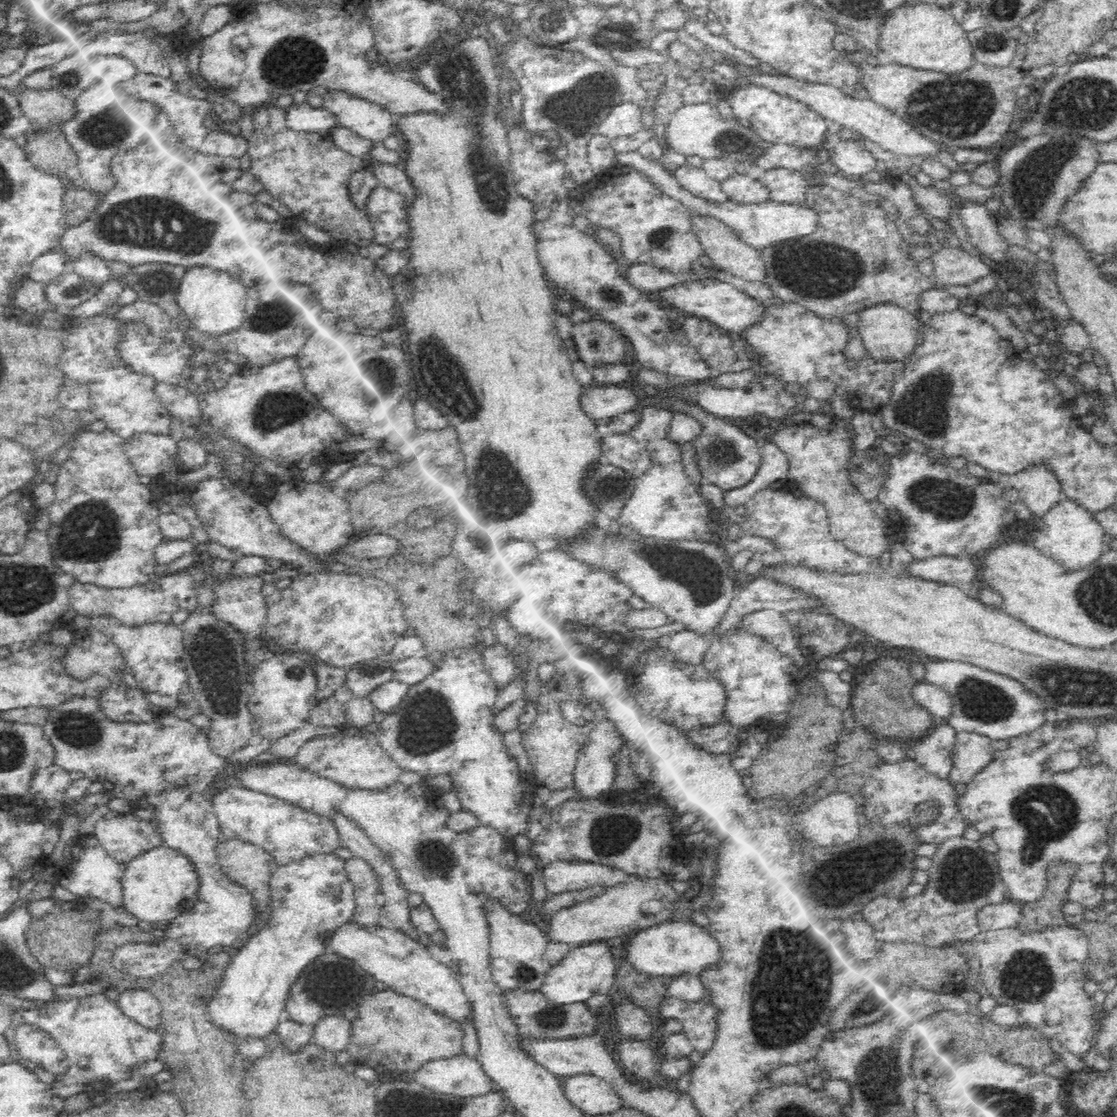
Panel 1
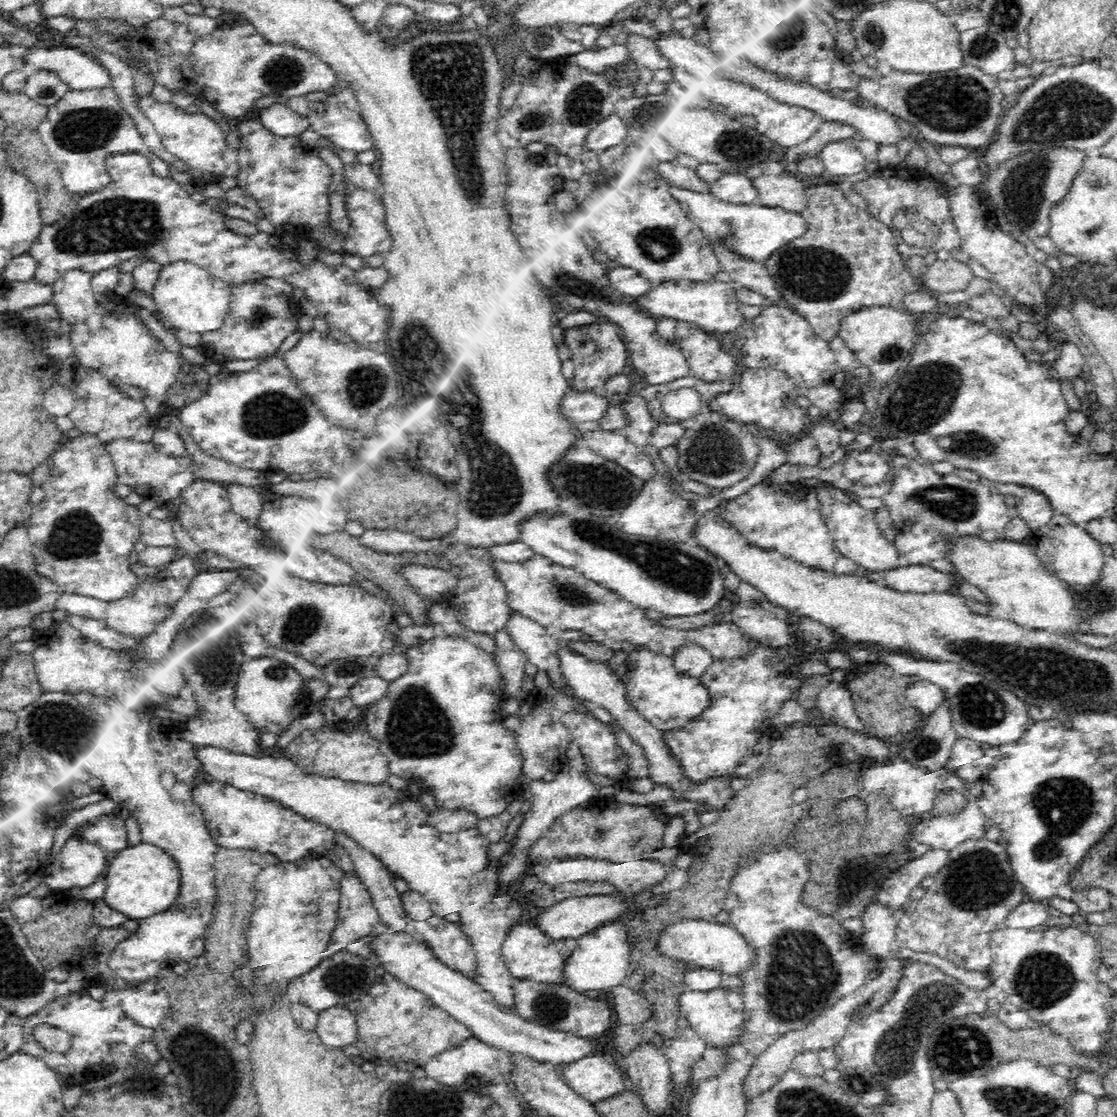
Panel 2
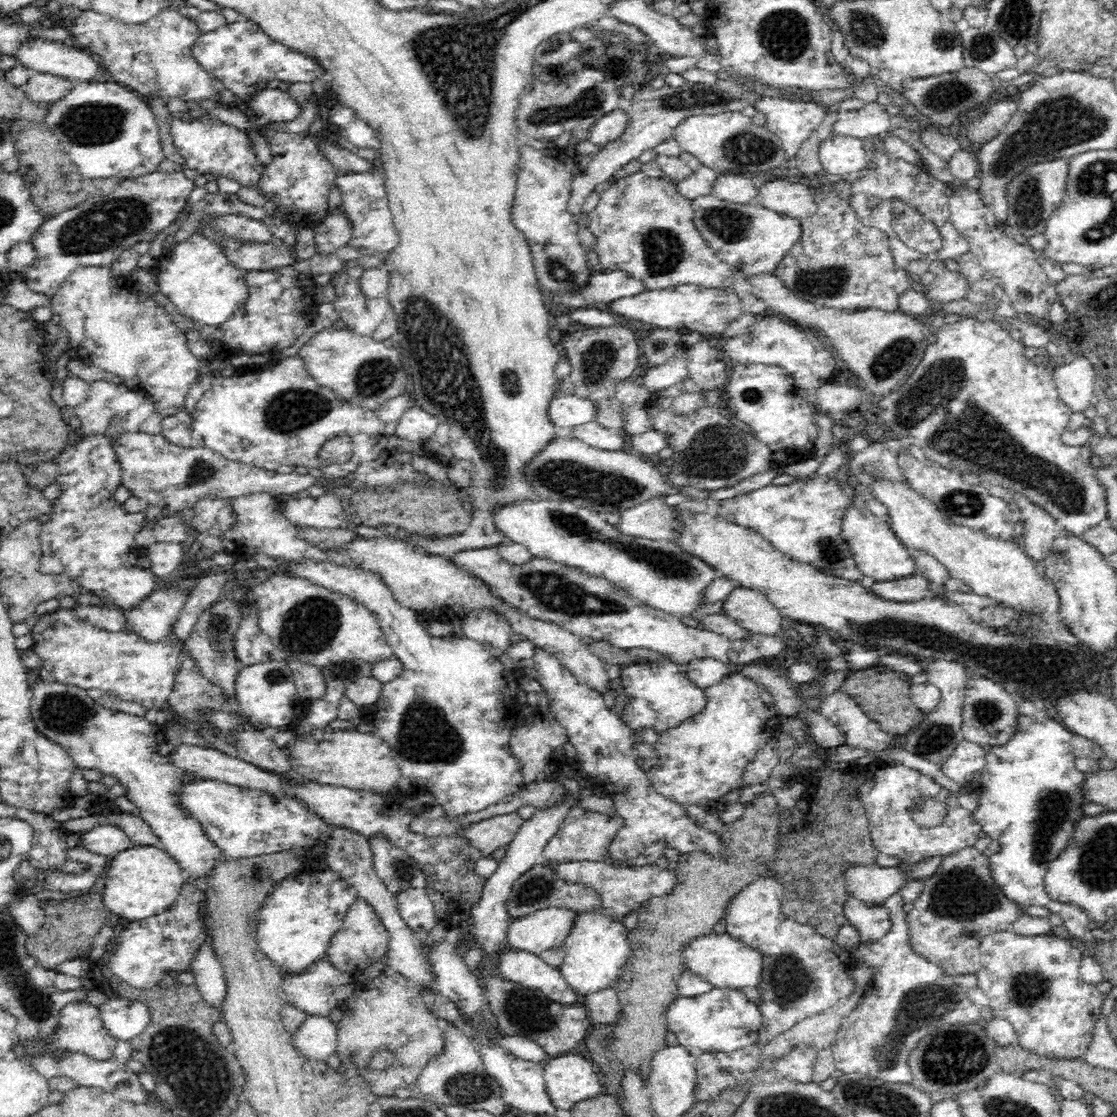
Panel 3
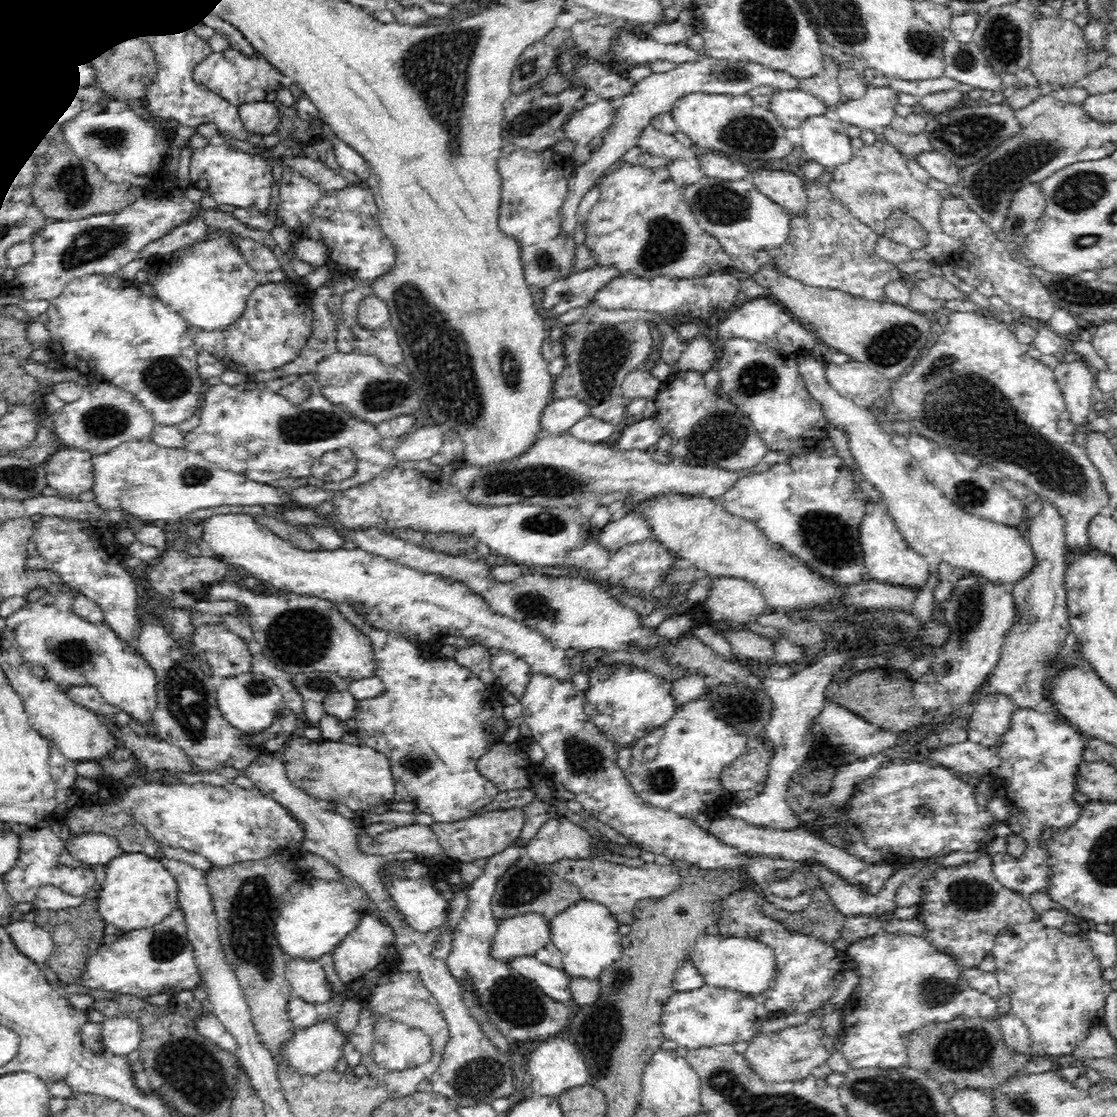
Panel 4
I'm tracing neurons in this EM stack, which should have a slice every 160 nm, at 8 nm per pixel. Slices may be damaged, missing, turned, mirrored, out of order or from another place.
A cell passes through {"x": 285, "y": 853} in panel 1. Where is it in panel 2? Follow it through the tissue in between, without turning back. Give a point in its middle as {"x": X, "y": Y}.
{"x": 238, "y": 819}

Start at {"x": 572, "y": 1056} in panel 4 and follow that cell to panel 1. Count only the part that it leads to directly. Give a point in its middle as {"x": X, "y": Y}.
{"x": 596, "y": 1097}

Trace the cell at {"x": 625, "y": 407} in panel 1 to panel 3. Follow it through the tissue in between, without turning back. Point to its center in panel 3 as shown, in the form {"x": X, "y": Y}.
{"x": 566, "y": 411}

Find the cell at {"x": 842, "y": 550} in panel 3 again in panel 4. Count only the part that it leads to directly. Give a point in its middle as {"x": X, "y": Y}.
{"x": 808, "y": 503}

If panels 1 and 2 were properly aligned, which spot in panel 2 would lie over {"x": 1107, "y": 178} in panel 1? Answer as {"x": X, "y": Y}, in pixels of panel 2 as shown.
{"x": 1104, "y": 180}

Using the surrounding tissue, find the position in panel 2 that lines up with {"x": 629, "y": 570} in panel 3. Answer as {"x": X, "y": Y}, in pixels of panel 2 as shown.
{"x": 623, "y": 569}

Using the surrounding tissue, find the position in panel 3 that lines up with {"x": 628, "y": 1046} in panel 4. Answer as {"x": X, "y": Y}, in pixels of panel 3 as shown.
{"x": 636, "y": 1052}

